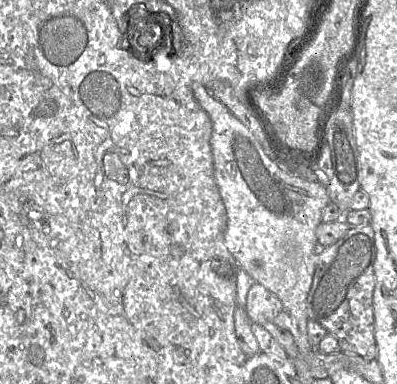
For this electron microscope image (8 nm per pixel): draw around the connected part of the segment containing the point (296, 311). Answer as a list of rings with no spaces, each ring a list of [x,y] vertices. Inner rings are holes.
[[[192,84],[194,98],[212,122],[210,146],[213,156],[214,179],[226,209],[224,243],[236,260],[257,283],[273,293],[289,315],[289,331],[301,355],[312,349],[307,333],[307,296],[312,285],[320,249],[315,230],[322,222],[322,209],[330,202],[326,181],[309,182],[284,170],[263,150],[251,131],[229,109],[215,100],[204,85]]]

